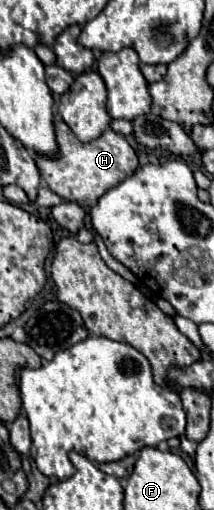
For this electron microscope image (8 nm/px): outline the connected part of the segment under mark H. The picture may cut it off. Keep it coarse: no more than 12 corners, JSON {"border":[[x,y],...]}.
{"border":[[54,121],[58,157],[36,155],[40,177],[90,209],[130,177],[138,157],[106,129],[80,143]]}

